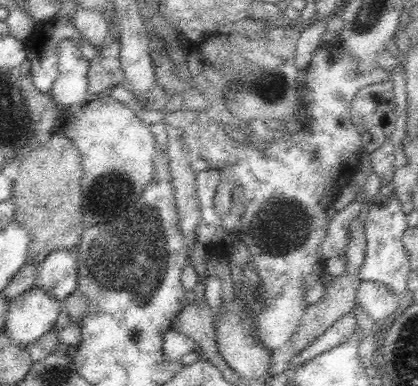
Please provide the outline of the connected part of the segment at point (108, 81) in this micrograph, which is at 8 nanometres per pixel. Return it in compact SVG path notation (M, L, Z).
M114 40L108 48L99 48L99 58L89 64L87 71L90 97L107 93L112 87L123 86L125 73L121 69L119 40Z

